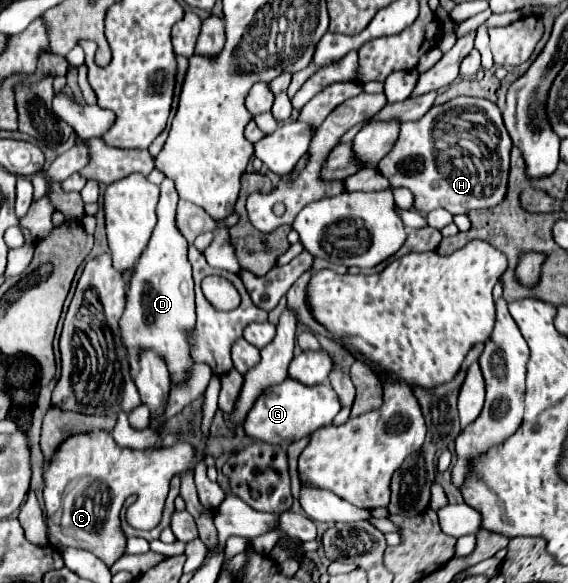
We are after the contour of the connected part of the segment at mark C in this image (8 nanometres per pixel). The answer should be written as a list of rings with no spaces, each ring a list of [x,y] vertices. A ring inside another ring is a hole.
[[[92,431],[88,435],[70,435],[60,443],[60,451],[52,455],[44,465],[44,503],[46,503],[46,523],[48,523],[48,539],[54,547],[78,547],[88,549],[96,557],[100,557],[108,567],[122,557],[126,537],[120,531],[120,509],[126,497],[136,495],[146,497],[148,511],[163,512],[164,501],[168,495],[168,481],[172,475],[181,475],[188,469],[194,470],[202,454],[188,442],[180,441],[168,448],[160,448],[152,453],[124,449],[116,445],[108,431]]]

